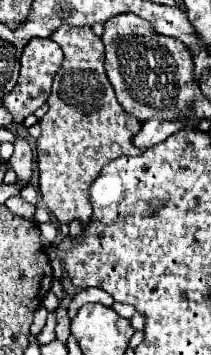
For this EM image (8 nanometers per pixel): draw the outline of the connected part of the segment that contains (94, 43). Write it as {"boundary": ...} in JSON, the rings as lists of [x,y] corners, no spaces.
{"boundary":[[[89,26],[59,28],[53,36],[65,54],[53,90],[49,96],[49,112],[41,118],[41,136],[37,138],[39,156],[39,188],[45,206],[61,222],[69,224],[79,220],[85,228],[93,214],[89,204],[89,186],[101,174],[103,166],[119,156],[137,156],[145,152],[133,144],[133,136],[141,130],[141,122],[129,116],[113,92],[103,68],[101,38]]]}

